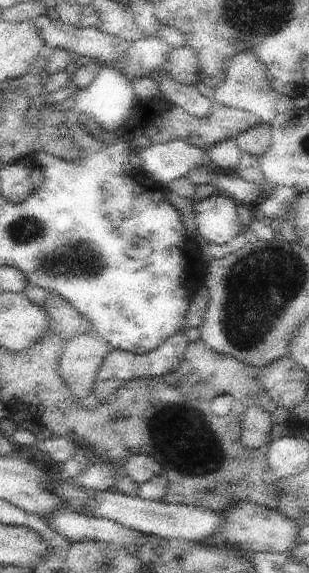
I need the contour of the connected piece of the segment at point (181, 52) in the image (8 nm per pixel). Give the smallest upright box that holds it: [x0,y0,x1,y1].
[164,45,203,86]

